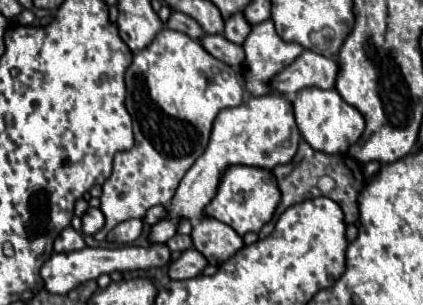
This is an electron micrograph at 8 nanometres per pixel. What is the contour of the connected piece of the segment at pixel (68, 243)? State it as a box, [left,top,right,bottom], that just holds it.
[55,226,85,252]

